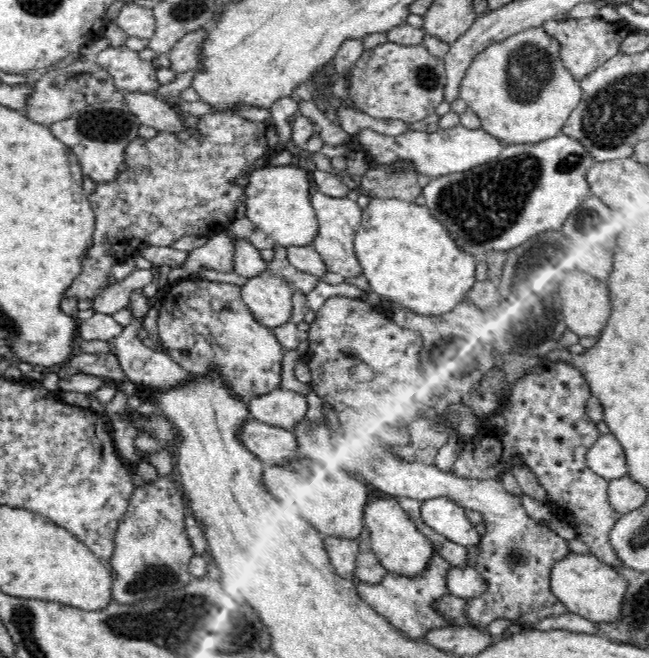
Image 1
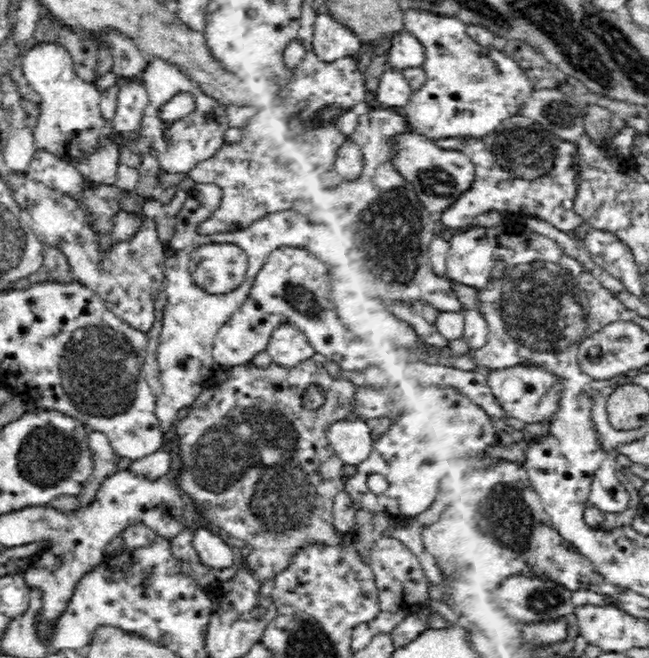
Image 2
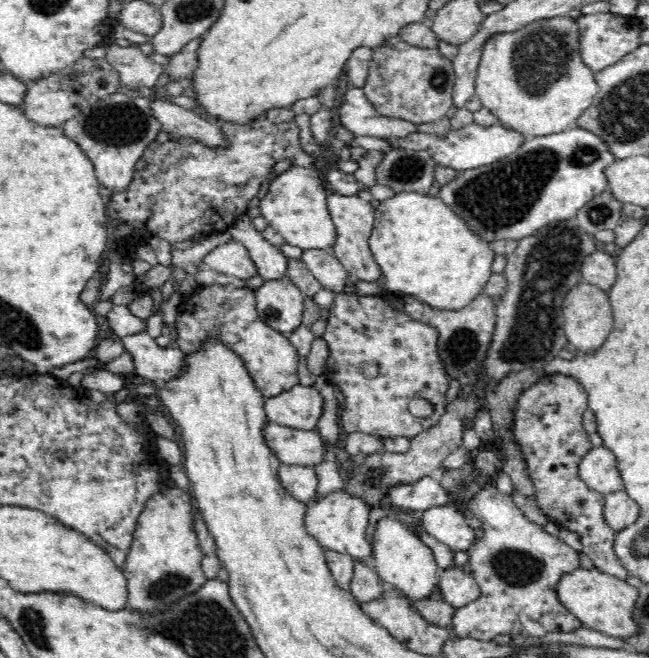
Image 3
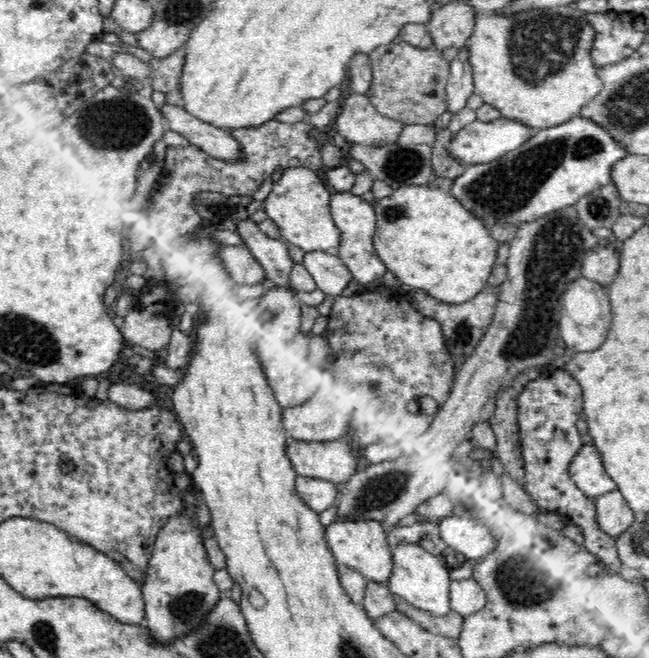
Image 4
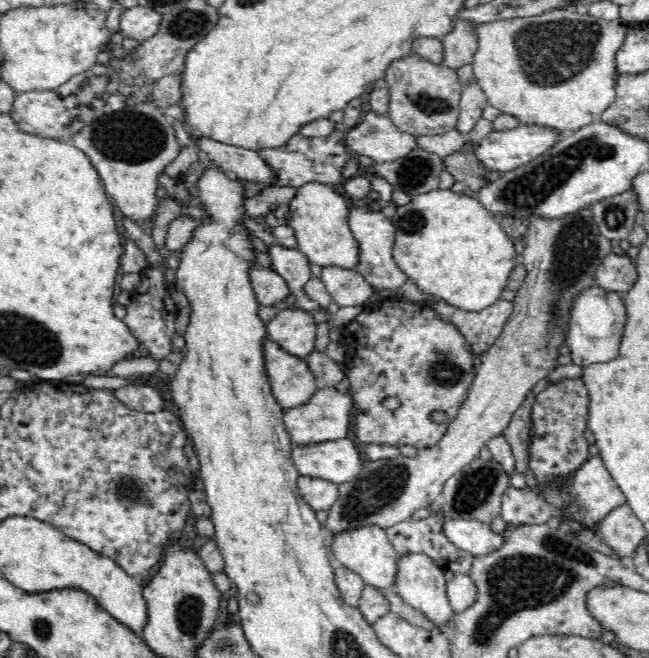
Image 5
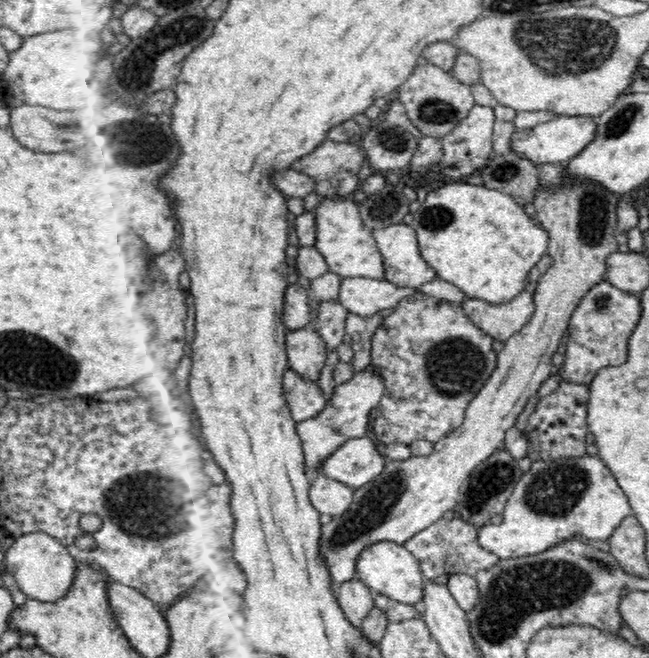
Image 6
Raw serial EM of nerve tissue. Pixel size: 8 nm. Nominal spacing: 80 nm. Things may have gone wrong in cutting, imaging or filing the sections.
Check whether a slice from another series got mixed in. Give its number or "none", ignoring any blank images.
2

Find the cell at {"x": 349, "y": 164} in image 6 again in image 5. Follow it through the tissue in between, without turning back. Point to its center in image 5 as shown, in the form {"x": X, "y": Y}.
{"x": 301, "y": 159}

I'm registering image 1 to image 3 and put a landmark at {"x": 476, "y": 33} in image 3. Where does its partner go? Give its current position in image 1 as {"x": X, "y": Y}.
{"x": 470, "y": 39}

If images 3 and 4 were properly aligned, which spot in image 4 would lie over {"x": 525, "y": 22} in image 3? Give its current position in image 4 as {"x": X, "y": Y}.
{"x": 518, "y": 15}

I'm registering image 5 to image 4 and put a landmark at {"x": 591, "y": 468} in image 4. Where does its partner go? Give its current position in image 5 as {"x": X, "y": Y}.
{"x": 598, "y": 475}

